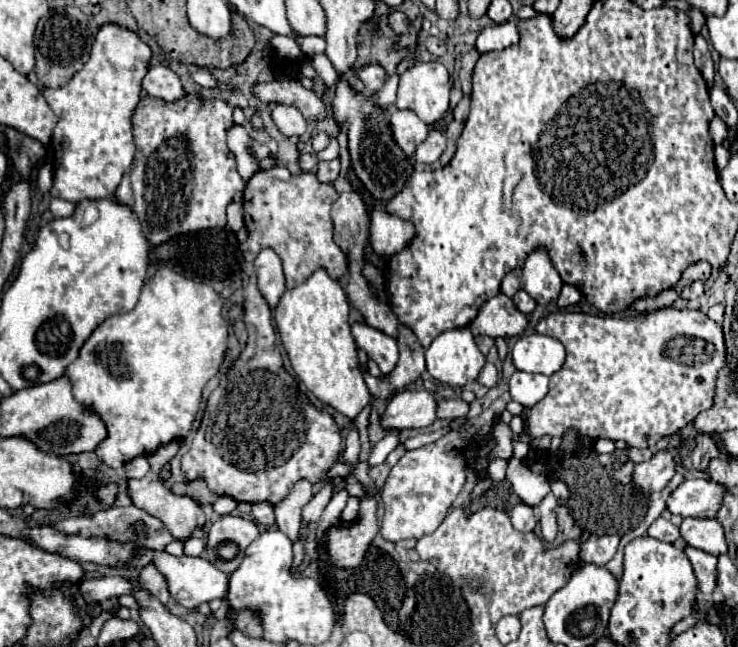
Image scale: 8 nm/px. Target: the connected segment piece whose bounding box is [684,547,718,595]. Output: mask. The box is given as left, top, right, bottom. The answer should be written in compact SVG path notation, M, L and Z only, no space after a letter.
M686 547L684 553L686 553L686 557L690 559L690 563L694 567L700 593L710 595L716 589L716 583L718 583L718 577L716 577L718 575L716 573L718 559L714 555L710 555L710 553L700 551L700 549L694 549L694 547Z

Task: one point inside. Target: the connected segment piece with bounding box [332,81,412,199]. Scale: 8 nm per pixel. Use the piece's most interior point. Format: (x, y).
(382, 167)

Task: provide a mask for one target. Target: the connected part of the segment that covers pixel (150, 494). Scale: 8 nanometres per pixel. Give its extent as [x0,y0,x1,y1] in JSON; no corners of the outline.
[128,441,206,541]

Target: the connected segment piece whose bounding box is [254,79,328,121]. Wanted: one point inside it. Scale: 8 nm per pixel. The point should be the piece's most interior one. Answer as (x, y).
(289, 91)

